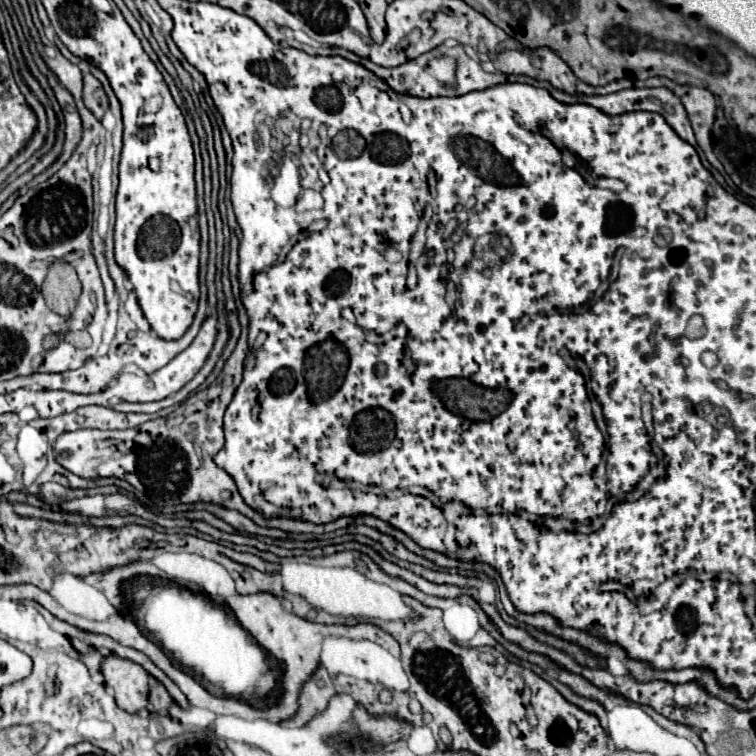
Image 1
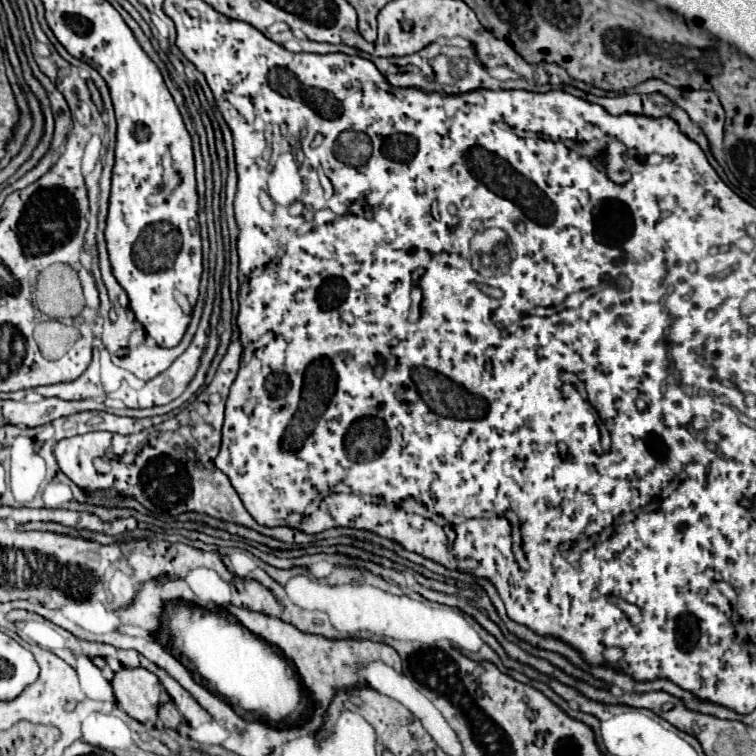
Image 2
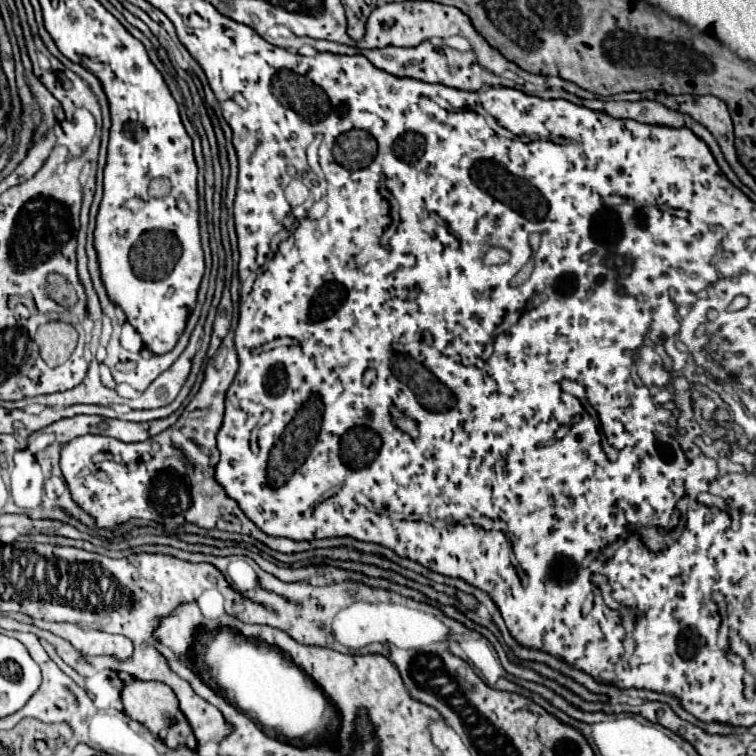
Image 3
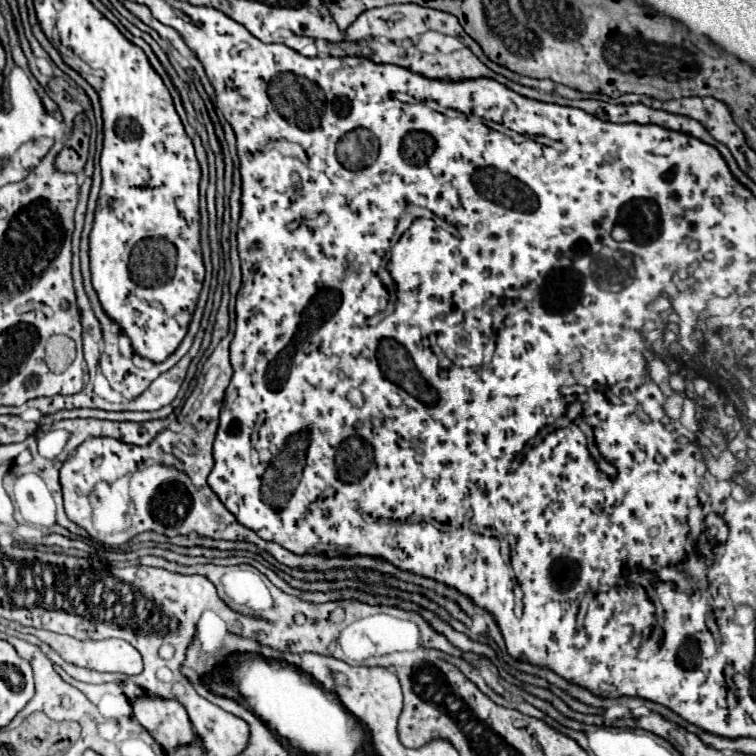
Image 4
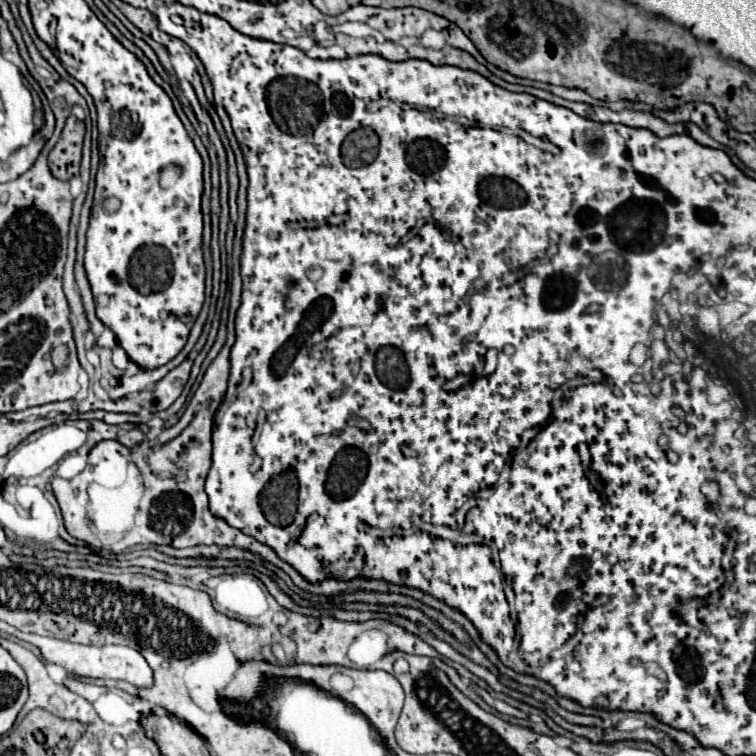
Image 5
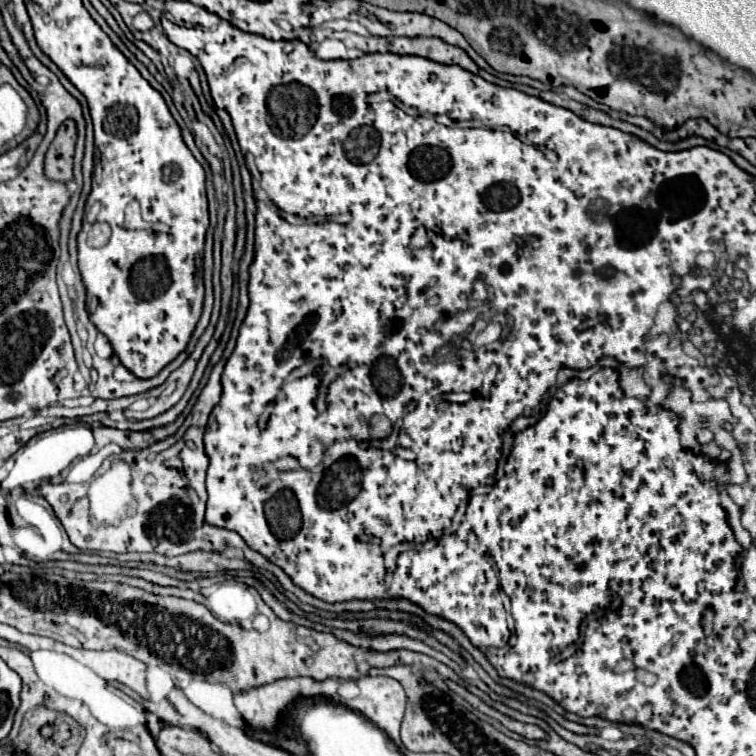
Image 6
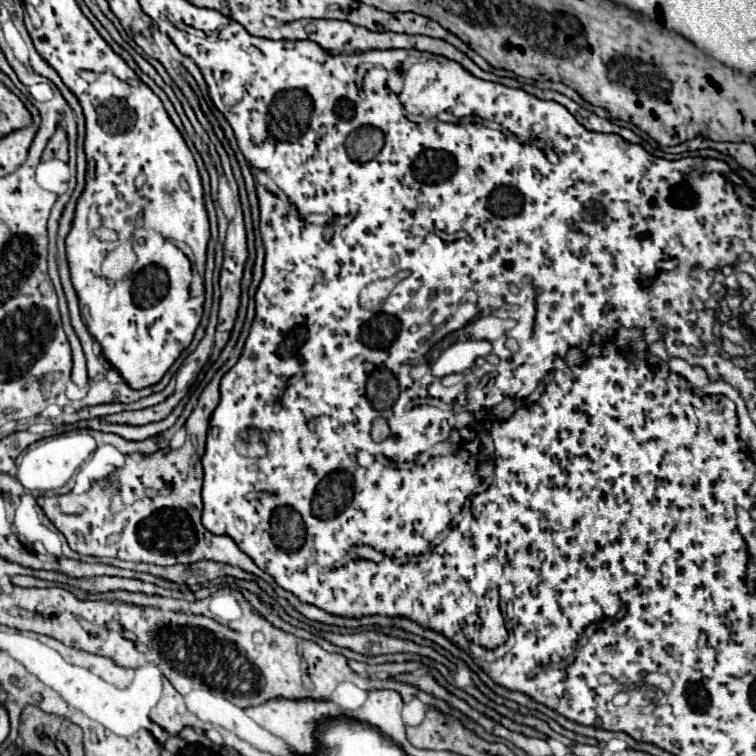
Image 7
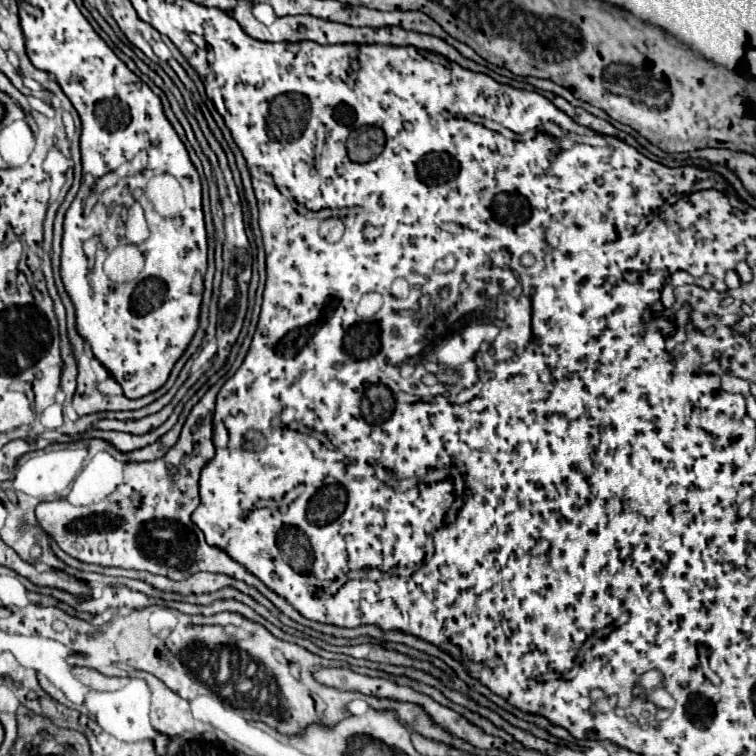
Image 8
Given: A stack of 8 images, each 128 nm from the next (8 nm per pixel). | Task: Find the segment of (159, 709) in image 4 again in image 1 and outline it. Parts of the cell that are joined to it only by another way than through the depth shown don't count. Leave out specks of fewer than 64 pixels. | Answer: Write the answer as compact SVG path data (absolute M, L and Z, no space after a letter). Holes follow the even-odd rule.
M110 654L102 660L100 672L106 686L114 690L114 700L122 710L134 714L148 706L150 674L140 664Z

